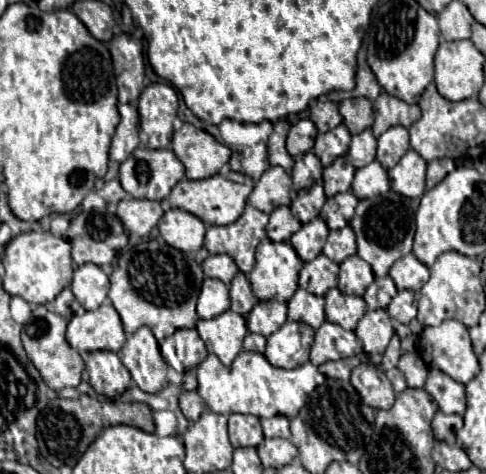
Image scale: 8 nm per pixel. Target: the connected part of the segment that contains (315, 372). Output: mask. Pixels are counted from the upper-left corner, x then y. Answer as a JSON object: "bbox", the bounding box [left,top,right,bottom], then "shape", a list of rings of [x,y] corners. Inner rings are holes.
{"bbox":[197,352,325,418],"shape":[[[241,352],[233,364],[227,368],[219,362],[215,354],[209,354],[197,366],[197,392],[205,400],[207,408],[217,414],[253,414],[257,418],[273,418],[277,414],[293,418],[305,406],[307,396],[325,382],[325,376],[311,362],[297,366],[293,370],[277,368],[267,362],[263,354],[257,352]]]}

